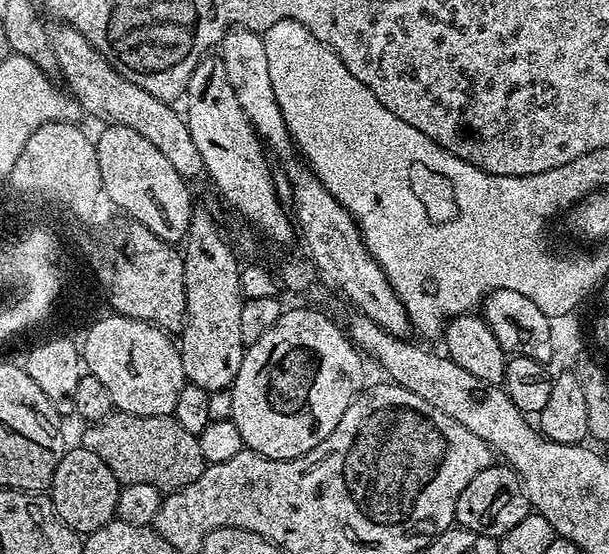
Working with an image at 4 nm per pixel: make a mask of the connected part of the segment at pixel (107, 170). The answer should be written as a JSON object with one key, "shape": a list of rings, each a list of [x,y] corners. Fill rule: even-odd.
{"shape":[[[113,124],[103,128],[99,137],[96,136],[95,151],[106,200],[168,244],[182,242],[186,238],[193,212],[186,178],[180,175],[155,144],[137,131]]]}

